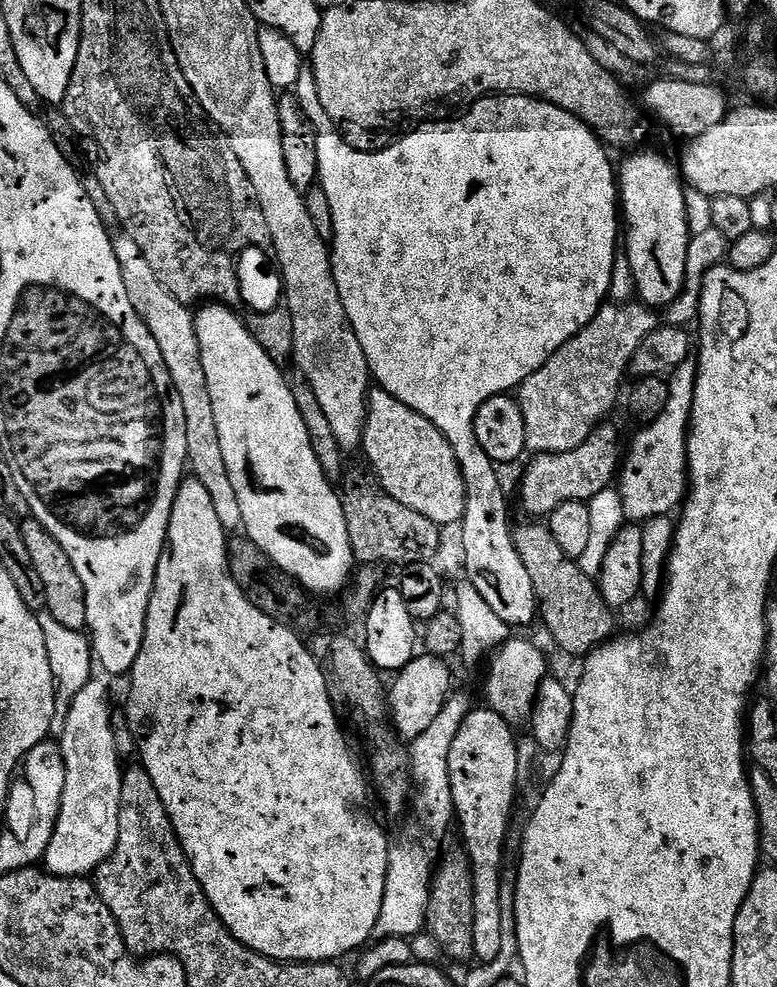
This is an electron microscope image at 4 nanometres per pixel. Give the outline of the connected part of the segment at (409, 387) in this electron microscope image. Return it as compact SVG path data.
M301 78L294 87L295 95L299 96L302 106L306 110L306 114L310 118L310 122L316 128L316 145L318 146L318 184L324 188L326 196L330 200L330 209L334 220L334 236L330 243L330 251L332 253L332 273L334 274L334 282L338 286L338 294L342 298L342 306L346 310L346 318L352 323L354 334L358 338L358 346L362 346L362 354L366 354L366 362L368 370L373 381L376 380L379 387L386 394L390 394L394 398L398 398L398 402L402 402L406 406L410 406L410 410L414 410L418 414L422 414L422 418L426 418L440 431L446 438L446 442L450 442L450 446L454 450L454 454L460 463L460 469L464 475L464 485L466 486L466 494L468 501L464 507L464 519L462 521L462 529L464 528L464 568L468 571L466 580L473 584L474 589L482 594L482 598L486 600L487 605L494 614L498 614L498 618L502 618L502 622L509 626L515 624L528 624L538 616L538 605L536 595L534 594L534 582L530 578L530 574L526 574L526 566L522 566L522 558L518 554L518 550L512 541L513 525L508 524L508 500L504 497L504 488L500 485L500 476L498 466L490 458L490 454L486 454L486 450L482 450L482 446L478 446L478 438L474 434L474 418L478 414L478 410L482 406L482 402L486 402L495 396L503 396L511 393L513 390L519 389L521 384L526 382L526 378L530 378L530 374L537 372L554 353L561 348L566 342L570 342L570 338L574 338L574 334L578 334L581 328L585 328L592 319L598 314L598 310L604 307L609 299L611 290L611 272L614 270L615 260L618 257L616 251L616 239L622 236L622 220L618 215L618 176L614 171L614 164L608 161L609 149L605 147L599 136L583 124L574 114L570 114L566 110L562 110L558 106L548 104L545 100L538 100L535 96L518 96L515 94L493 94L487 98L481 98L471 105L472 108L468 113L457 115L454 122L444 124L444 128L424 128L424 132L420 132L420 136L412 136L412 140L404 140L404 144L400 144L400 148L392 148L392 152L384 152L384 156L356 156L356 152L348 152L348 148L344 148L344 144L340 144L340 140L336 140L336 128L332 125L332 119L324 112L322 102L318 98L318 86L316 81L311 78Z

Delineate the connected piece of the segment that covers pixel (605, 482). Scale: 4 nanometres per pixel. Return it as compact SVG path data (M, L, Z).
M601 422L574 450L562 454L536 454L531 457L524 481L520 484L520 504L532 518L548 518L560 504L575 500L589 502L596 494L613 487L622 468L620 452L620 432L609 422Z

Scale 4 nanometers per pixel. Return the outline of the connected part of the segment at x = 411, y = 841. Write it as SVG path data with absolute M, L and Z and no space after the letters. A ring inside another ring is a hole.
M458 692L449 695L448 701L442 706L442 714L438 714L438 718L430 722L426 731L411 741L410 771L414 781L414 808L420 813L413 818L406 834L389 847L382 911L372 931L375 941L387 937L409 939L421 933L427 923L436 849L440 846L437 840L445 836L450 824L454 822L450 790L450 746L454 746L454 737L458 735L458 730L462 730L462 722L474 708L471 698L464 692Z

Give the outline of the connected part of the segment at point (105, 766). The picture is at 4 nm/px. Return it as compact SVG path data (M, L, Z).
M93 678L78 690L70 704L70 712L66 714L61 731L64 733L58 737L66 764L66 786L62 790L60 813L42 861L43 867L54 876L91 877L116 849L124 772L114 746L112 713L103 682Z

